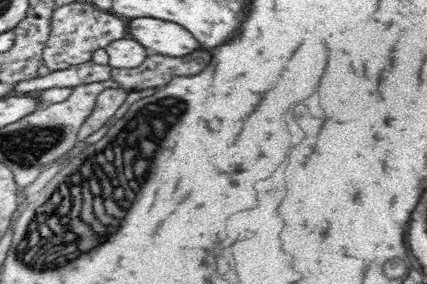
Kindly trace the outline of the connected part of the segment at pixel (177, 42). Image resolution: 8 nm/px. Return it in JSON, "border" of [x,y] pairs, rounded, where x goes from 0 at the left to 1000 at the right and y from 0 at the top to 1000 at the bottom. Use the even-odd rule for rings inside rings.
{"border":[[[321,60],[300,77],[311,137],[356,187],[433,201],[466,173],[457,127],[415,81],[379,67]]]}

